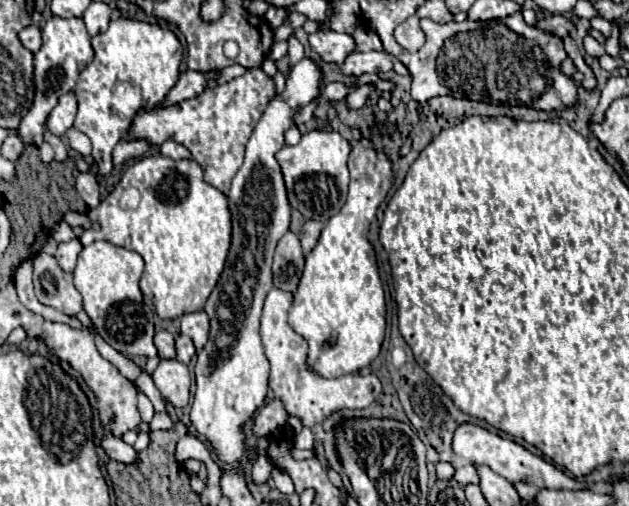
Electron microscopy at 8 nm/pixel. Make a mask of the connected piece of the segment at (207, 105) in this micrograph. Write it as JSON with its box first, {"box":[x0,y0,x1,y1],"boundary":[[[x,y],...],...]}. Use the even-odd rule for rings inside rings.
{"box":[126,68,274,192],"boundary":[[[250,68],[244,76],[224,82],[216,88],[204,90],[200,96],[182,100],[174,106],[158,106],[136,114],[126,140],[148,140],[150,146],[160,146],[164,140],[174,140],[186,146],[204,170],[204,180],[218,188],[220,192],[230,190],[230,182],[244,162],[244,146],[258,124],[264,104],[274,96],[274,80],[268,78],[262,68]]]}

